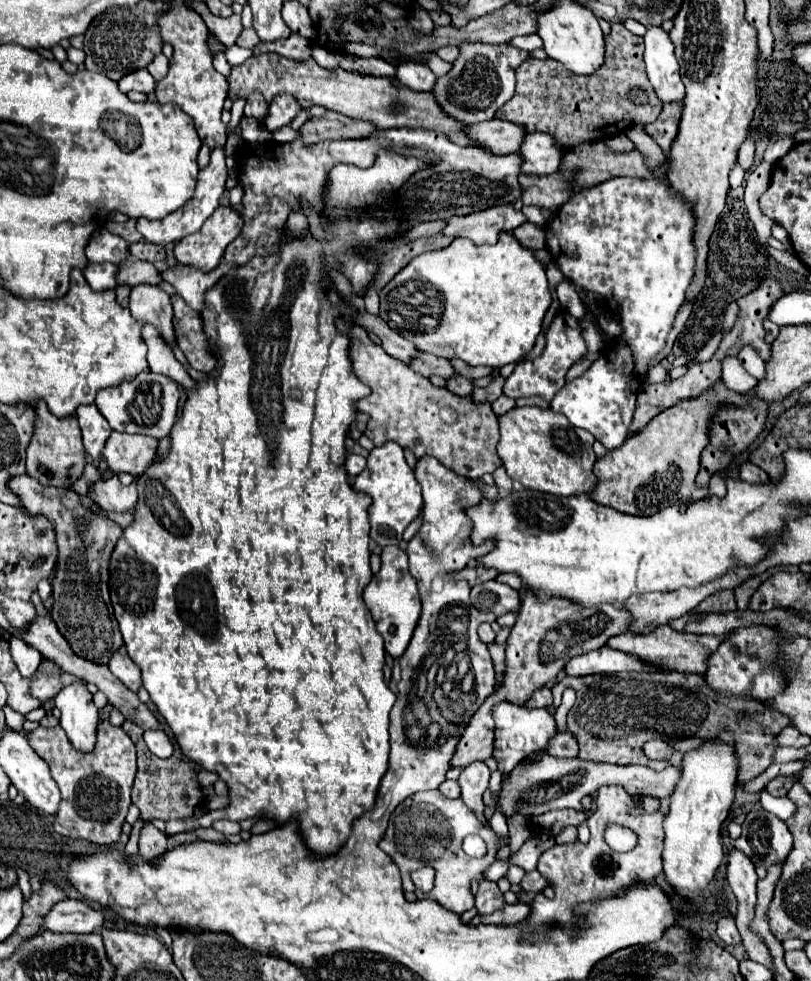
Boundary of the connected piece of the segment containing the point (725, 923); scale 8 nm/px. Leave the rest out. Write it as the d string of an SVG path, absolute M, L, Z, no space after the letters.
M728 911L724 913L720 919L718 919L718 937L726 943L726 945L740 945L740 933L736 929L736 923L734 923L734 915Z

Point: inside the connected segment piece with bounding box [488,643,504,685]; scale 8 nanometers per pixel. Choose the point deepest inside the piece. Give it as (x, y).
(497, 651)

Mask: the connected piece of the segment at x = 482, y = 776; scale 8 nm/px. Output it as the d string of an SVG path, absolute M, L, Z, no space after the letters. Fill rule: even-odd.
M474 761L472 765L464 767L464 771L458 777L458 783L462 787L462 801L476 813L476 817L482 821L482 825L488 827L488 819L484 815L482 795L488 789L490 781L490 769L484 761Z

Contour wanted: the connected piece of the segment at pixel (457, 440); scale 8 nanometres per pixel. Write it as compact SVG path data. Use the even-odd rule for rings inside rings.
M338 321L336 329L350 341L352 371L364 385L372 389L368 397L356 401L356 409L370 417L364 435L374 445L396 441L402 447L410 447L420 459L422 455L436 457L444 467L458 475L480 479L486 473L494 473L502 459L496 453L500 441L500 425L490 403L472 403L472 397L458 397L446 387L434 387L426 377L414 373L402 361L394 361L380 345L372 343L360 325ZM448 411L448 421L444 413Z

